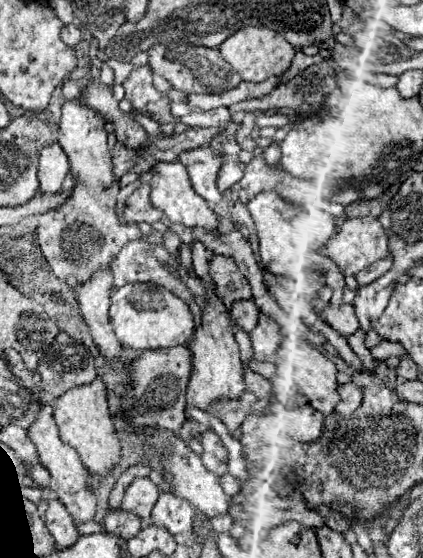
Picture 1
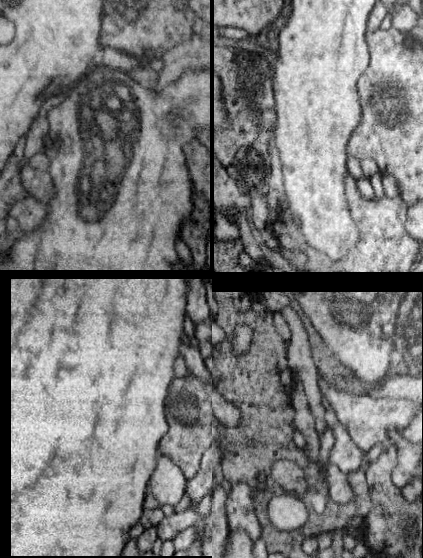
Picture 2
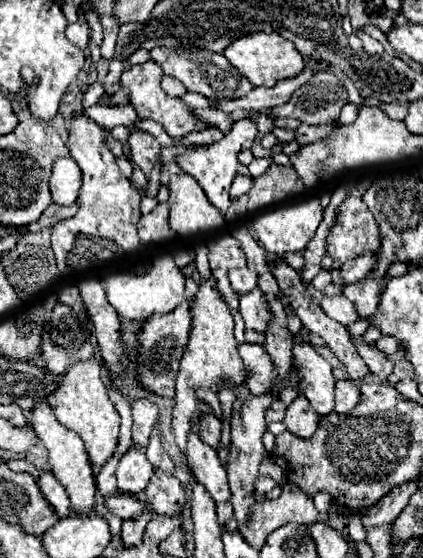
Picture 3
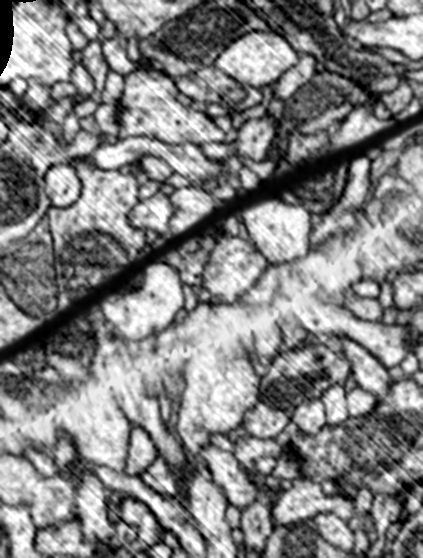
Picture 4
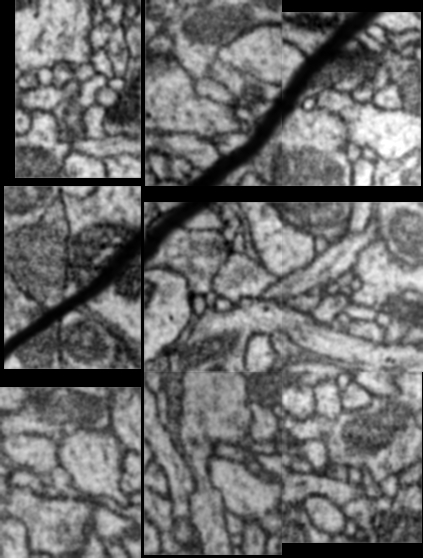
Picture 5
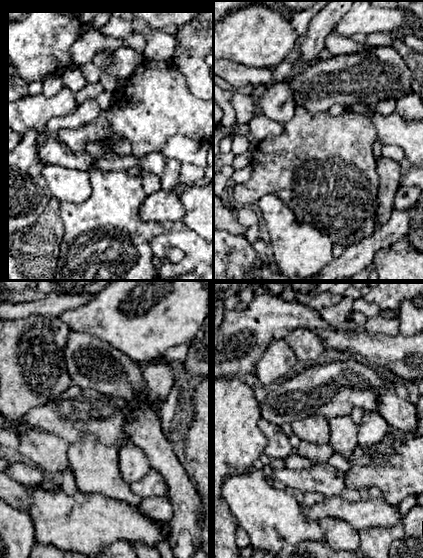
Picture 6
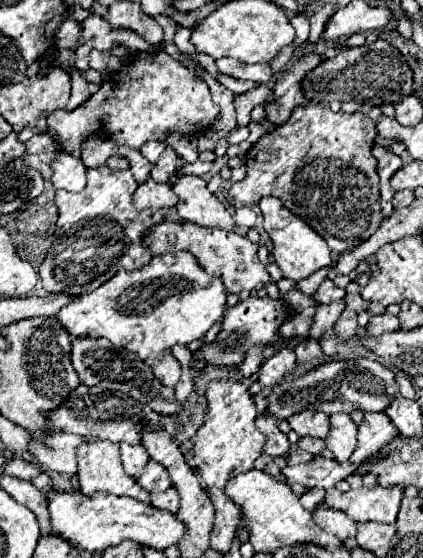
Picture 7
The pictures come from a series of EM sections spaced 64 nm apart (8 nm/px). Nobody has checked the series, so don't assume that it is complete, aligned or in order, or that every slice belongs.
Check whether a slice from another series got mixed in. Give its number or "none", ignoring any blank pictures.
2

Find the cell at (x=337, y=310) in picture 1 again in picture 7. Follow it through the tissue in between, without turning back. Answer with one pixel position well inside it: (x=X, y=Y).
(x=378, y=324)

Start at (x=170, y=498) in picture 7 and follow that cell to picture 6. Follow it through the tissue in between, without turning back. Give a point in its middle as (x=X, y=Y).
(x=159, y=508)

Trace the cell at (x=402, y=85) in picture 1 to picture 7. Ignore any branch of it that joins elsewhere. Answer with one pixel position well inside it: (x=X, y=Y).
(x=410, y=112)

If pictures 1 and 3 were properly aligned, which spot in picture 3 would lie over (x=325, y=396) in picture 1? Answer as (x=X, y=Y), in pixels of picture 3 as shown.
(x=317, y=391)

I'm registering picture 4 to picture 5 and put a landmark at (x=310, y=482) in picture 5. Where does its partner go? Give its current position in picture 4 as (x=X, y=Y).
(x=321, y=494)

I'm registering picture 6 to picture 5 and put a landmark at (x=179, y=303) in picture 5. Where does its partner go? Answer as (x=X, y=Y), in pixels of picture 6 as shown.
(x=189, y=306)

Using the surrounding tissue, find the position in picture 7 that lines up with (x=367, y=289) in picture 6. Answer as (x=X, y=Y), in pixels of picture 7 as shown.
(x=364, y=285)

